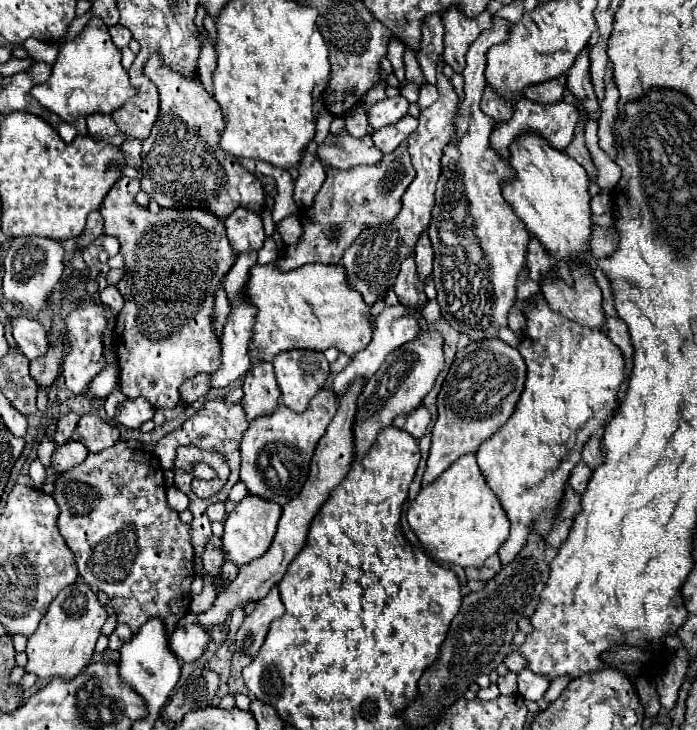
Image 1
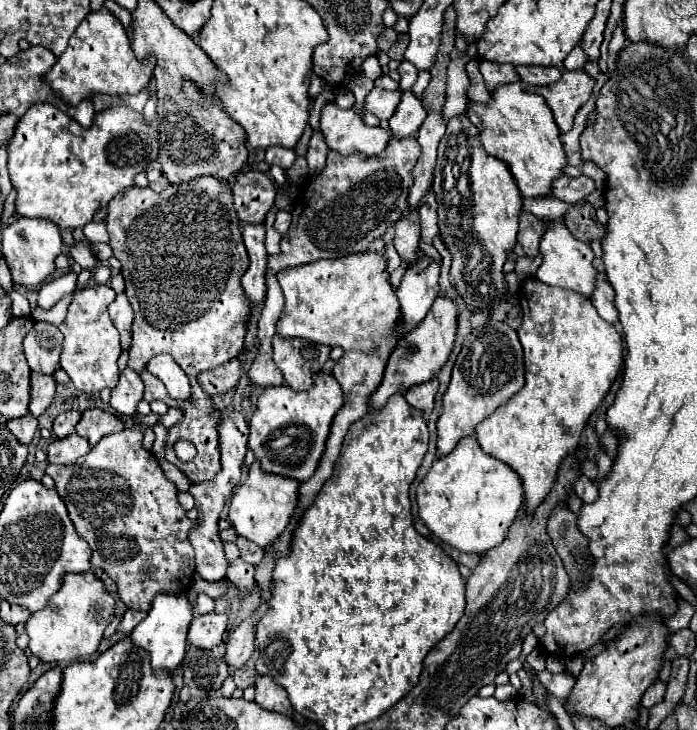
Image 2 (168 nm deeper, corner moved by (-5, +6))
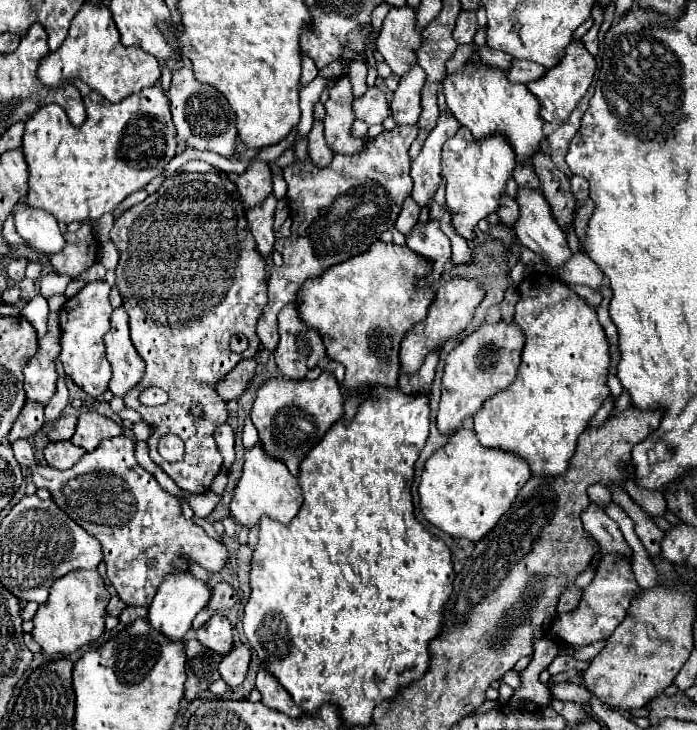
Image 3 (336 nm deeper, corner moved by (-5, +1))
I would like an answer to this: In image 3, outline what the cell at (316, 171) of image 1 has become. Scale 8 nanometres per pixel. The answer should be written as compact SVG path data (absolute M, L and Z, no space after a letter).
M313 122L313 130L309 134L309 158L315 166L323 168L325 164L331 162L333 152L329 150L325 138L323 138L323 122Z

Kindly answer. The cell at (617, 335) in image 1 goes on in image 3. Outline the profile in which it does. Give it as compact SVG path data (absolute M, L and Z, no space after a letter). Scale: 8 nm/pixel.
M577 252L557 274L567 284L585 284L589 288L599 288L603 282L601 268L587 256Z

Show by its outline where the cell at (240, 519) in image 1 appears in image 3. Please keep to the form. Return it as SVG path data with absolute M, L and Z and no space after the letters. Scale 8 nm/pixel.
M259 444L245 452L243 474L241 474L239 484L235 486L233 500L229 504L231 516L237 524L251 530L259 524L263 516L269 516L271 520L281 522L281 524L289 524L291 518L299 512L301 502L303 502L303 494L301 494L299 480L293 478L293 474L289 474L289 470L281 466L281 462L273 462L273 458L265 458Z

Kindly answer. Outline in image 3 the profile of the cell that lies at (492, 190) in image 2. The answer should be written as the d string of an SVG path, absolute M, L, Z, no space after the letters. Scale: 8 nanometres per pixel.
M459 128L459 132L445 142L441 152L441 176L445 180L451 224L461 238L473 242L479 220L485 220L489 214L499 210L497 206L501 206L507 180L513 176L515 166L517 160L513 158L513 150L509 150L509 146L501 142L501 138L477 142L467 128Z

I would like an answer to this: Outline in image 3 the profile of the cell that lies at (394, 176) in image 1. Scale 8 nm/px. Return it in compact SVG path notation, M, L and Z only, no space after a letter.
M395 126L391 132L381 132L377 138L373 138L367 146L367 152L363 152L359 156L349 158L349 156L335 154L331 164L325 168L313 166L311 160L307 160L307 162L295 160L291 166L287 166L283 170L283 178L289 186L287 200L289 200L289 208L293 214L293 226L291 226L289 238L281 238L275 242L275 250L279 250L283 254L283 266L275 268L273 274L269 276L269 282L267 282L269 302L257 324L257 336L269 352L275 352L277 342L279 342L277 314L281 312L283 306L287 306L289 302L295 300L295 294L303 286L303 282L307 278L321 276L323 270L327 270L329 266L335 266L357 254L367 252L371 248L371 244L379 240L379 234L389 230L395 224L395 220L401 212L403 200L411 194L411 188L413 188L413 180L409 176L411 160L409 160L407 152L409 152L411 142L417 138L417 132L419 132L417 126Z

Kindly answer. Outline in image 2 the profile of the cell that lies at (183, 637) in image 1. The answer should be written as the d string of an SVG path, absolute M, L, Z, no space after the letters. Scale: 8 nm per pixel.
M207 613L197 615L189 627L189 643L201 649L213 649L223 643L223 633L227 629L227 615Z

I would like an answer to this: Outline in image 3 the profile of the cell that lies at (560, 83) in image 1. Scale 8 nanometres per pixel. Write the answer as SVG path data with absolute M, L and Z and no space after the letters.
M513 60L511 62L511 68L507 72L507 78L511 82L521 82L521 84L529 84L537 78L541 78L547 70L535 62L529 62L529 60Z

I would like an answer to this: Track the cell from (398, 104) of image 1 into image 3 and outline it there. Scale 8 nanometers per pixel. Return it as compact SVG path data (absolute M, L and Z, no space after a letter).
M369 88L361 98L353 102L355 116L363 122L371 124L383 124L383 120L389 116L389 104L385 98L385 92L379 88Z

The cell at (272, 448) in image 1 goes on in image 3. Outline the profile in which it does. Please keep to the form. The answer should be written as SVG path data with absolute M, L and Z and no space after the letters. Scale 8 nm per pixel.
M323 372L317 380L287 380L287 378L271 378L267 380L255 398L251 408L251 422L255 424L261 448L269 458L283 462L289 472L297 478L299 464L311 452L327 430L343 418L343 394L341 386L333 374Z

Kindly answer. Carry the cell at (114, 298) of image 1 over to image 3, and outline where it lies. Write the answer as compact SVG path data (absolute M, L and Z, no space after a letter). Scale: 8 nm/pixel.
M123 306L113 310L111 330L105 334L105 346L107 360L113 368L109 390L123 398L141 382L141 376L145 374L145 362L141 362L141 356L129 338L129 318Z

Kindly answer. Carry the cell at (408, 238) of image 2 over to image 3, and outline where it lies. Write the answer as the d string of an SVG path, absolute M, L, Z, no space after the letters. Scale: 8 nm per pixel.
M411 196L405 198L405 202L403 202L403 210L401 210L401 214L399 214L397 222L395 222L395 228L397 228L403 236L411 234L413 226L415 226L417 220L419 220L419 212L421 212L421 208L413 202L413 198L411 198Z

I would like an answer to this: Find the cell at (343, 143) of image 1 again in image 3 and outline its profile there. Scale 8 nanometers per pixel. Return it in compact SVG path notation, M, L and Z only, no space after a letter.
M347 76L339 78L337 84L331 88L329 92L329 100L325 102L325 140L327 146L337 154L347 154L347 156L355 156L355 154L363 154L363 150L367 148L367 144L371 142L369 136L363 138L355 138L351 134L351 126L353 126L353 96L351 96L351 82Z

